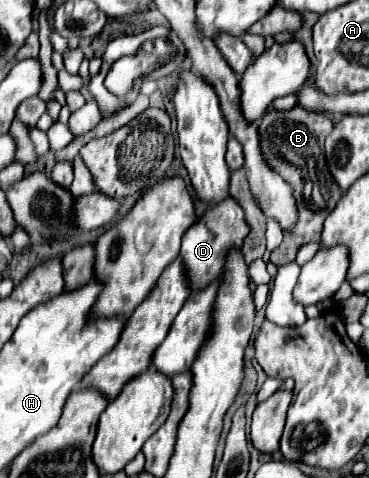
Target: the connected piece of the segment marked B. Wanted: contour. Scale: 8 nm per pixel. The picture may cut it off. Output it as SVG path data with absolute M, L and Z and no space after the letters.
M299 106L283 112L269 108L267 114L261 118L259 138L261 138L263 156L267 158L267 164L293 188L293 196L297 204L295 226L289 232L285 232L281 246L271 252L271 262L275 266L291 262L301 244L319 242L323 222L329 216L329 212L333 212L333 208L341 198L341 190L335 184L335 180L331 176L329 178L321 176L321 172L325 170L323 140L331 130L333 130L333 124L325 114L307 112Z

